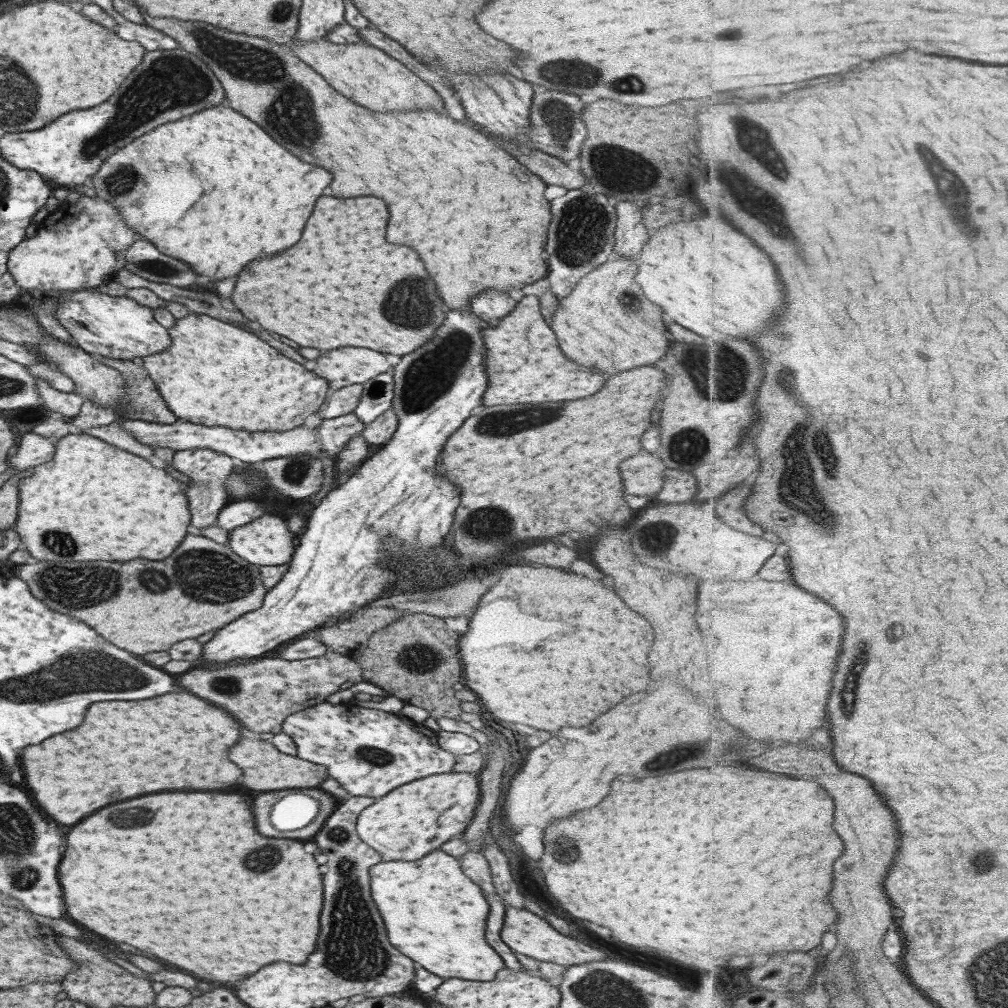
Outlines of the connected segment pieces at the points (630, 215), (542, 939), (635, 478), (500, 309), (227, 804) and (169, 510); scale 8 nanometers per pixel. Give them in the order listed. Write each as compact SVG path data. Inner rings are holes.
M617 201L617 224L614 228L612 252L619 256L635 256L647 242L647 232L641 226L641 212L637 206L625 201Z
M505 905L501 940L515 954L525 955L539 962L555 963L564 967L603 960L603 952L593 950L572 936L563 936L549 922L527 911L525 908L513 908Z
M641 452L631 456L619 464L623 490L627 494L651 498L661 488L661 473L665 469L666 466L654 454Z
M481 292L471 300L469 310L479 319L488 322L490 320L500 320L507 316L516 305L510 296L505 296L501 292Z
M163 792L163 794L149 794L149 796L141 796L141 798L135 798L135 800L127 800L127 802L119 802L119 804L111 804L111 806L105 806L101 810L97 810L95 814L83 818L79 824L75 824L67 836L65 836L65 850L63 850L63 856L61 856L61 862L59 862L59 884L61 884L61 892L63 892L63 902L65 902L65 908L67 908L67 914L69 918L73 918L75 922L79 922L81 926L85 926L87 930L107 938L107 940L113 940L113 942L123 942L123 944L129 944L137 950L145 950L165 962L171 962L173 966L177 968L183 968L187 972L193 972L195 976L199 978L205 978L205 980L213 980L213 982L233 982L233 980L241 980L241 978L247 978L251 976L253 972L257 972L263 964L271 964L271 962L289 962L289 964L303 964L307 960L307 956L315 950L315 938L319 934L319 910L321 910L321 874L319 874L319 868L317 864L313 862L313 856L311 854L305 854L303 852L303 846L299 842L293 842L293 840L285 840L285 838L263 838L255 832L253 828L253 816L249 812L249 804L243 796L239 794L217 794L217 792Z
M73 433L56 439L54 444L55 452L51 460L32 467L32 474L18 480L18 505L16 521L13 526L14 531L19 535L22 547L36 561L51 560L51 562L91 562L91 560L107 560L107 562L123 562L123 560L133 560L133 558L147 558L147 560L163 560L167 558L181 538L187 532L189 526L189 512L187 512L187 500L179 488L179 484L165 474L161 468L153 468L149 462L145 462L139 456L133 456L121 448L105 443L100 439L86 433Z

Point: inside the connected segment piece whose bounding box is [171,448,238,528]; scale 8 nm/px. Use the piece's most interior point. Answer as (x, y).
(206, 468)

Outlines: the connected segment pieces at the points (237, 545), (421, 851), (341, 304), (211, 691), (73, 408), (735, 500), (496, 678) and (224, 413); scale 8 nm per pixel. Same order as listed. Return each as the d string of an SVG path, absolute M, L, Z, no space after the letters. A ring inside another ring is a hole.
M259 516L250 523L243 524L228 531L227 546L241 559L256 567L287 565L292 557L296 544L296 536L287 528L285 521L275 516Z
M451 771L424 776L387 792L387 796L363 808L356 818L355 830L368 847L380 854L383 862L411 862L464 832L474 816L479 797L478 779L474 773Z
M321 196L317 202L315 202L315 208L301 232L301 238L295 246L291 246L287 252L279 252L279 254L273 254L271 258L263 258L263 260L257 260L257 262L251 262L247 264L247 268L243 268L243 272L239 272L237 276L237 282L235 282L235 288L233 288L233 294L231 294L231 300L233 304L237 302L237 310L247 318L247 312L341 312L337 316L345 316L347 322L335 322L335 332L333 334L315 334L321 342L325 342L325 348L319 348L319 350L331 350L331 348L339 348L339 346L361 346L361 348L371 348L375 352L383 352L383 354L396 354L397 356L403 356L413 352L415 348L419 348L421 344L425 344L435 333L435 328L438 328L443 322L445 313L447 312L447 306L439 300L437 292L435 292L435 286L431 284L427 272L423 270L423 264L421 260L417 258L417 254L411 250L411 248L399 248L399 246L393 246L393 244L387 244L383 238L385 238L385 224L387 224L387 208L385 204L375 198L375 196L359 196L359 198L347 198L347 200L337 200L337 198L325 198ZM327 232L335 232L335 236L331 236L333 240L329 244L325 244L325 236ZM347 312L375 312L377 320L375 324L369 324L365 322L365 318L353 318L353 316L347 316Z
M327 650L323 656L317 658L286 661L280 658L261 657L227 663L223 668L220 665L218 668L211 666L205 670L195 668L195 670L179 676L179 684L185 690L189 690L191 694L195 694L199 698L205 698L205 700L217 704L219 708L233 714L233 718L237 716L237 722L241 722L251 732L271 732L271 734L282 732L282 722L286 716L325 702L325 698L339 691L339 687L344 682L349 681L354 685L361 680L363 678L359 665L353 659L331 650Z
M40 378L36 382L36 391L40 402L60 418L70 419L77 415L83 402L81 396L75 393L59 392Z
M750 480L741 485L733 486L733 489L717 499L718 513L721 520L726 521L729 526L743 530L747 534L755 534L755 536L763 536L763 528L753 523L745 515L745 506L748 498L752 495L752 485Z
M505 566L497 572L497 582L488 588L478 600L474 613L469 619L467 632L458 638L458 653L462 664L462 682L481 702L487 711L495 718L511 722L511 724L527 724L537 730L559 730L563 726L585 726L595 720L599 714L609 710L613 704L621 702L631 692L639 692L643 684L647 684L647 652L653 642L651 626L645 618L629 610L613 590L603 588L599 580L579 578L575 574L563 574L555 568L531 568L531 566Z
M189 313L180 319L175 319L175 326L169 328L169 338L171 338L171 346L165 350L158 352L157 354L150 354L142 358L142 367L146 370L148 377L157 386L159 394L166 407L176 416L178 420L185 418L187 422L195 422L195 424L203 424L203 426L225 426L225 428L233 428L233 430L247 430L247 432L261 432L261 430L275 430L275 432L283 432L283 430L291 430L303 424L303 420L323 406L323 399L329 394L328 381L323 378L319 378L315 373L305 370L303 366L295 364L293 360L281 356L277 350L273 350L271 346L267 346L265 342L261 342L259 338L235 328L235 326L229 326L225 322L219 322L219 320L213 320L205 314Z

